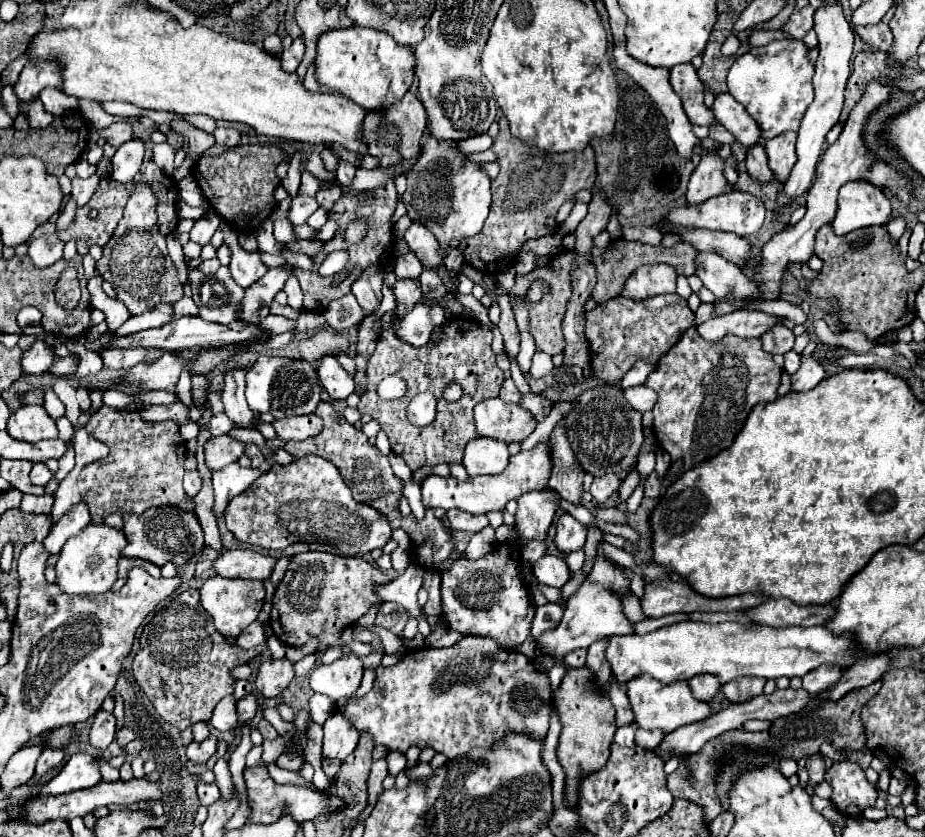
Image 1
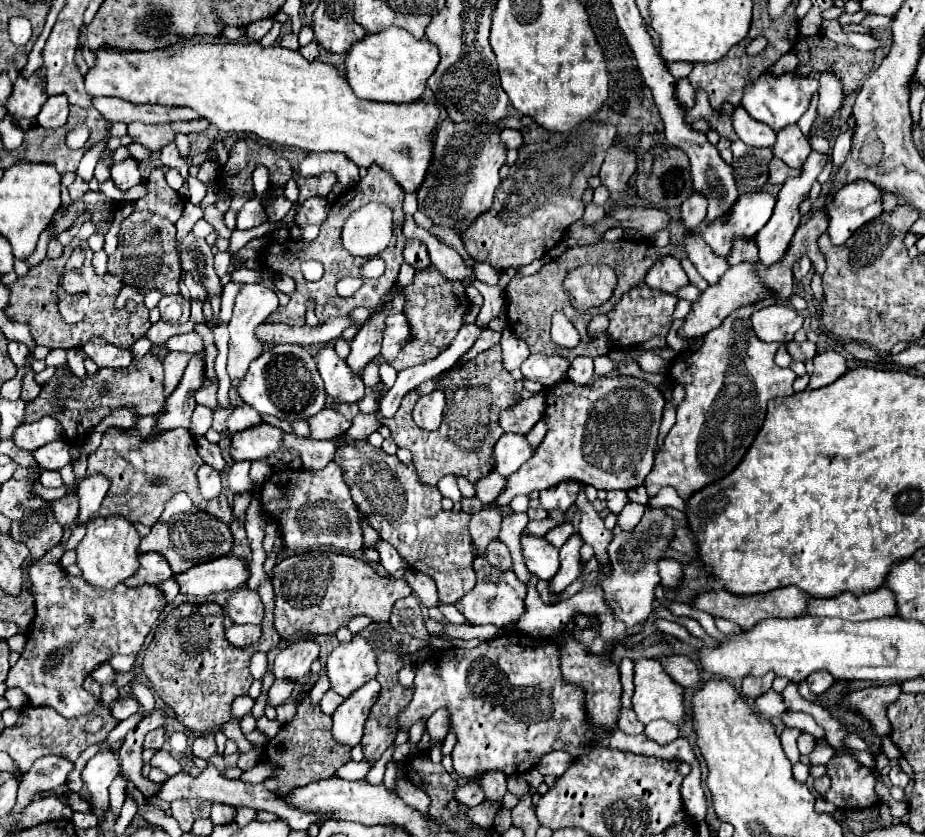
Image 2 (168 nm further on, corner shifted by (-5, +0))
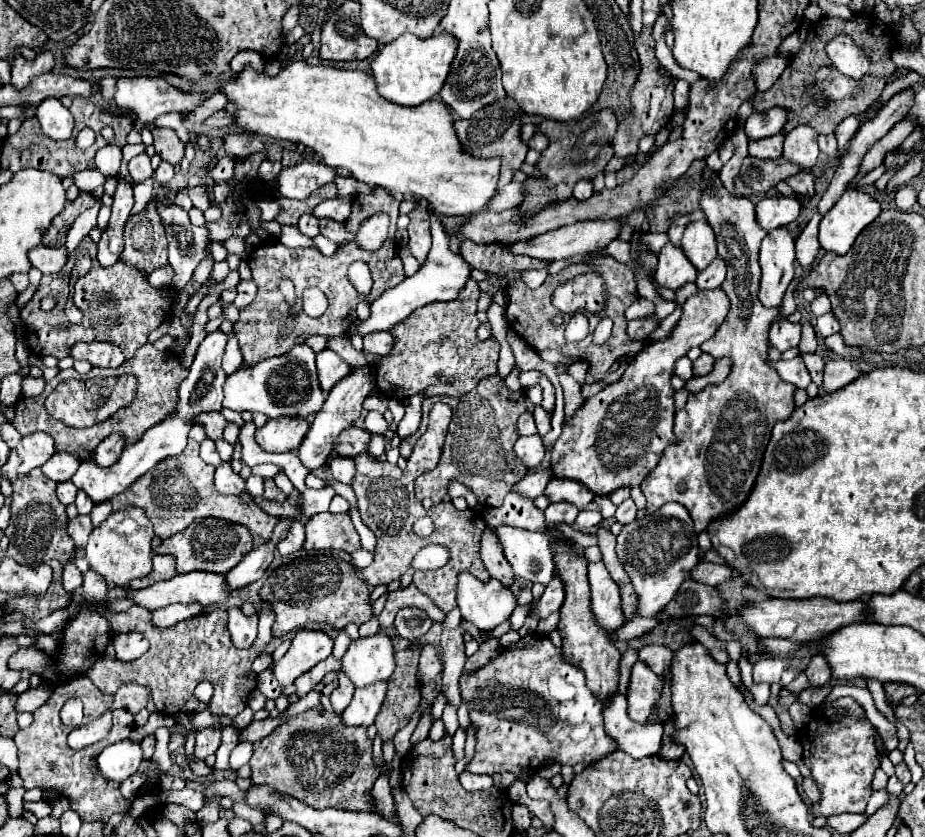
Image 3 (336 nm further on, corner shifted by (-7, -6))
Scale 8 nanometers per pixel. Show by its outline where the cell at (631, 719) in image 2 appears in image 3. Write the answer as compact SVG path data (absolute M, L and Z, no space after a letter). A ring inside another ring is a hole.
M616 691L604 705L604 725L606 725L606 735L614 739L618 751L624 751L632 755L634 759L642 757L652 757L658 753L660 743L662 743L662 725L640 725L634 723L628 717L626 711L626 697Z

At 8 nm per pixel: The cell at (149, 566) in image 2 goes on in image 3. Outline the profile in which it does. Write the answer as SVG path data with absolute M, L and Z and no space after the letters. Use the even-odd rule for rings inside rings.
M154 555L154 567L150 571L150 575L142 577L142 579L132 579L130 587L132 589L144 589L150 587L158 581L164 579L172 579L176 575L176 559L174 555Z

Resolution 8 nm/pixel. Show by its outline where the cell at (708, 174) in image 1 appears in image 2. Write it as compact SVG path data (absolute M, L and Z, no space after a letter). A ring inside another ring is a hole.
M694 191L682 205L680 205L680 211L682 211L682 223L684 227L698 227L698 223L706 217L706 207L708 207L708 201L702 193Z

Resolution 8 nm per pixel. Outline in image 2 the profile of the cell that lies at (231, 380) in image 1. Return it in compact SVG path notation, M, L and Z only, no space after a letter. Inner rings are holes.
M244 285L244 291L238 293L236 303L234 303L234 313L230 319L230 355L228 355L228 375L230 375L230 405L232 407L242 407L244 401L238 395L238 387L244 381L244 375L248 371L250 361L254 361L262 351L264 345L260 345L260 341L256 341L254 337L254 329L256 325L264 323L274 311L278 309L278 297L274 293L274 289L268 289L264 285Z

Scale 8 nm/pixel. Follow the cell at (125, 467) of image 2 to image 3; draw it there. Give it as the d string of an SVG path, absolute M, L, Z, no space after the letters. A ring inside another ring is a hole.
M192 439L188 441L182 455L170 457L170 459L162 461L160 465L156 465L154 469L144 473L136 483L132 483L124 493L114 495L110 499L110 503L116 511L122 509L122 507L130 507L130 505L142 507L146 511L146 515L152 519L154 531L160 539L168 539L168 537L176 535L178 531L184 531L194 519L218 517L218 519L242 523L250 529L250 533L256 533L266 541L266 539L270 539L274 525L280 521L278 517L266 515L254 503L244 505L234 495L230 495L230 497L220 495L214 487L214 467L200 459L198 443L192 441ZM176 475L180 475L180 479L176 479Z

